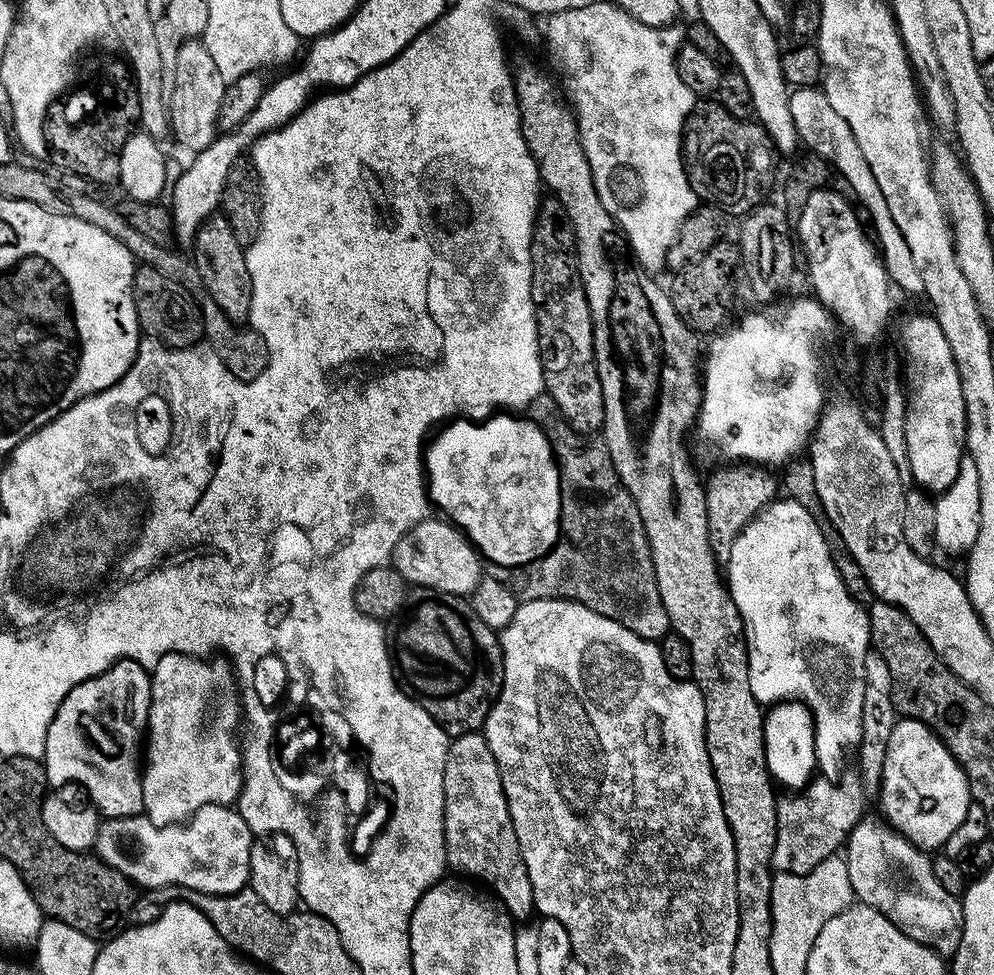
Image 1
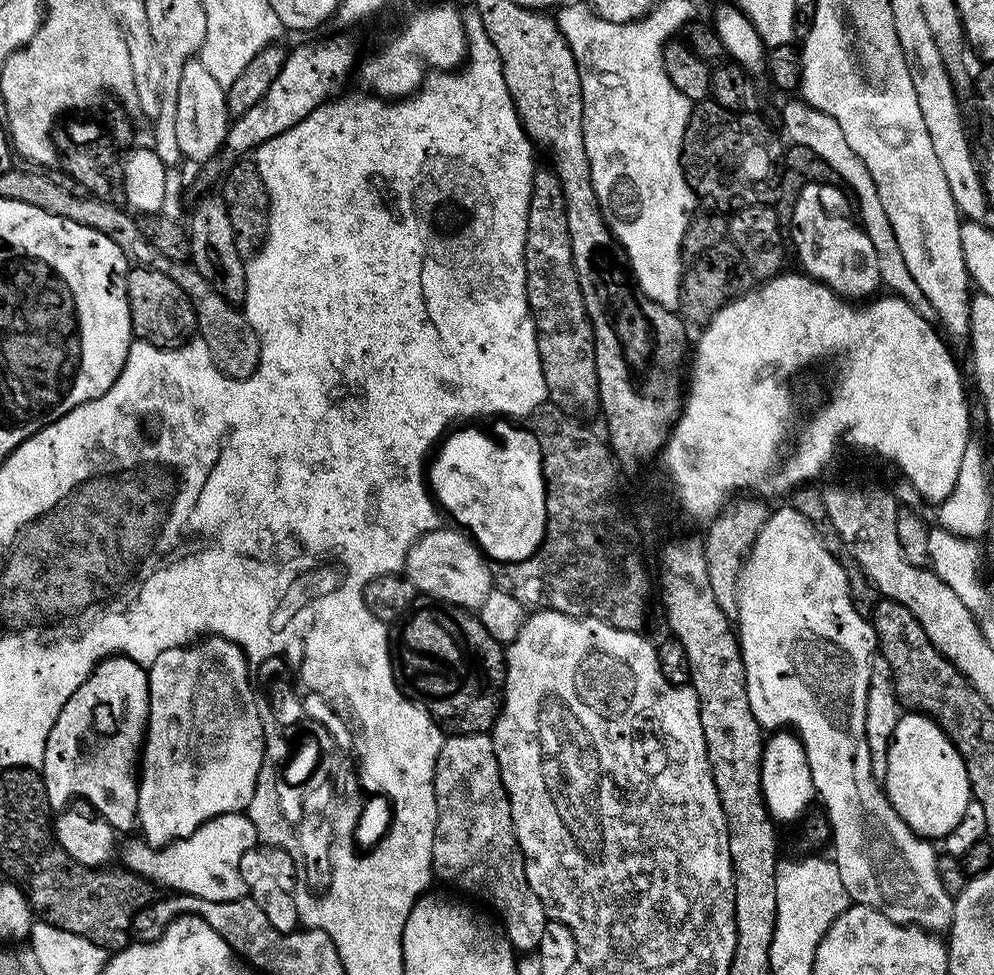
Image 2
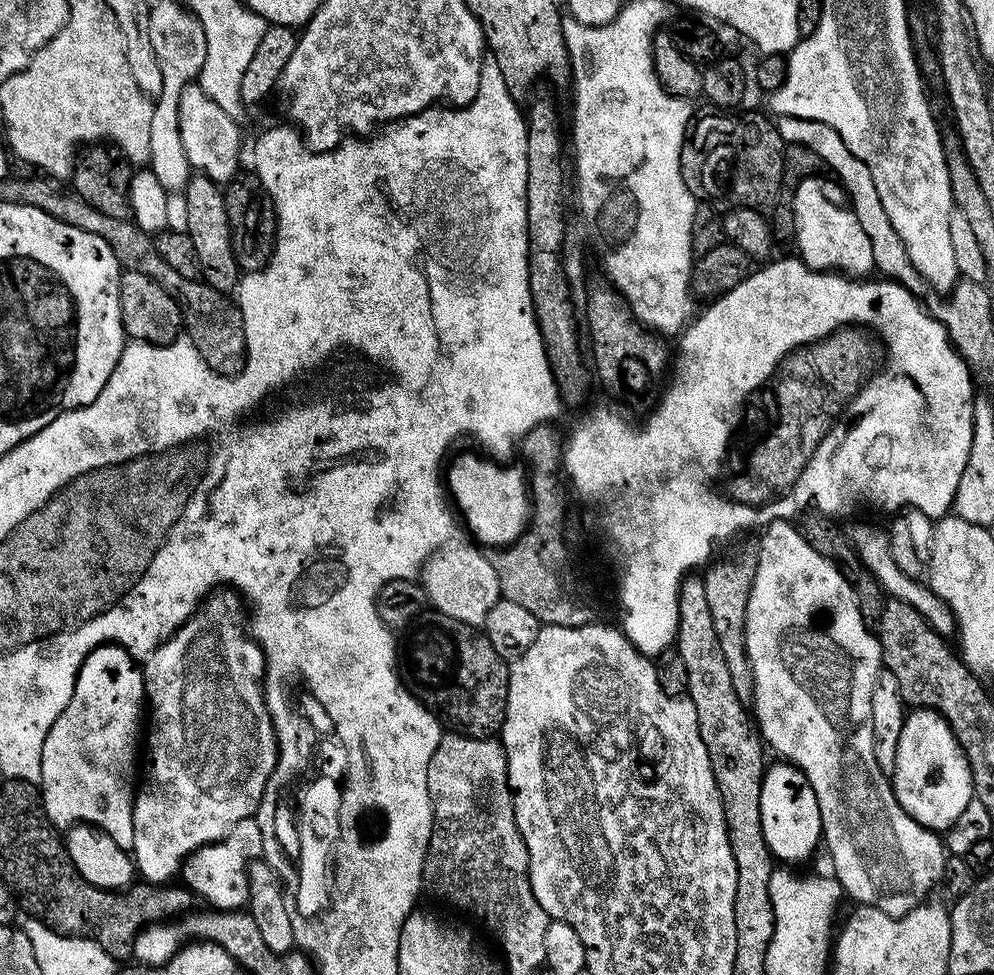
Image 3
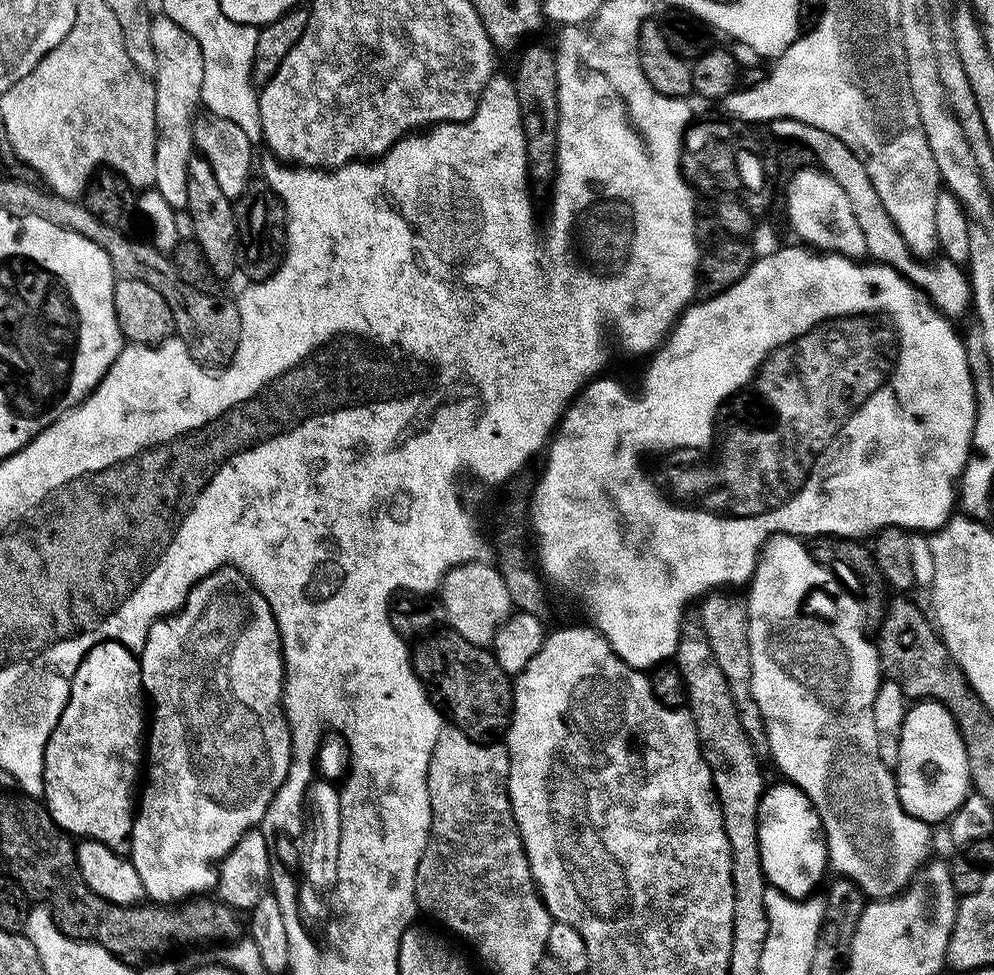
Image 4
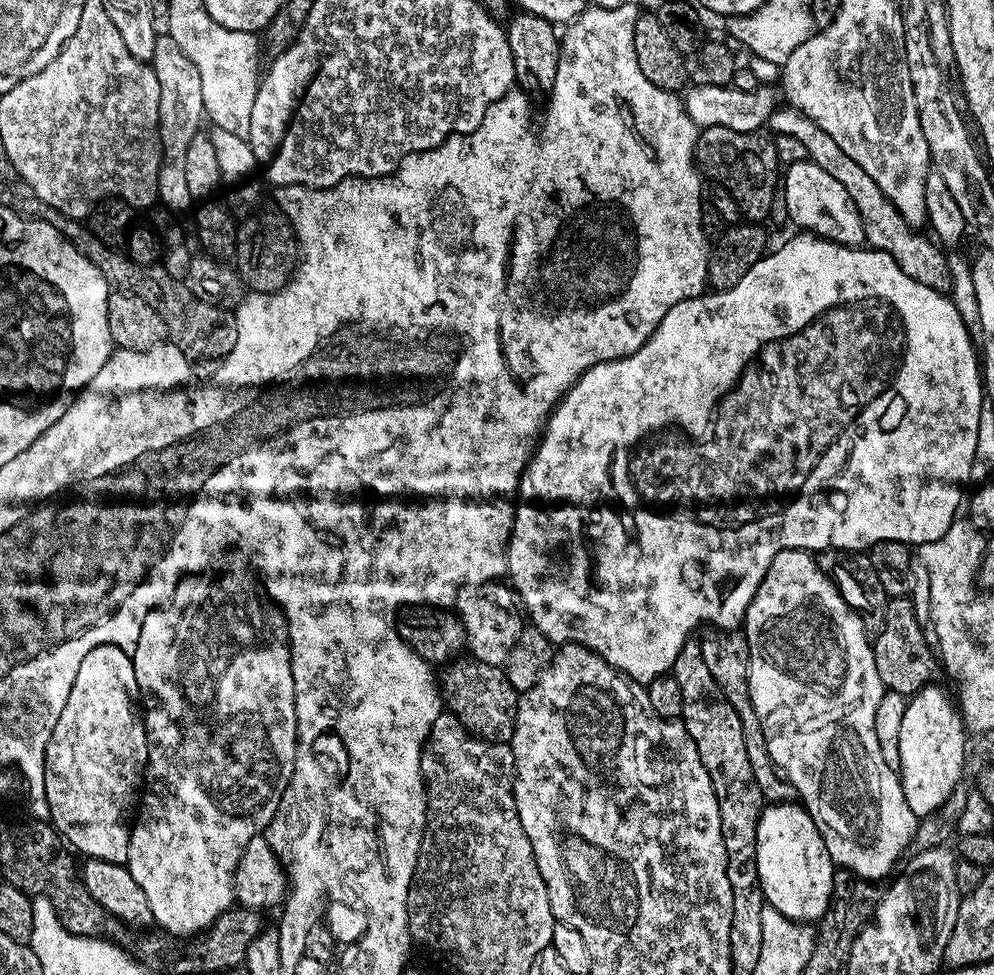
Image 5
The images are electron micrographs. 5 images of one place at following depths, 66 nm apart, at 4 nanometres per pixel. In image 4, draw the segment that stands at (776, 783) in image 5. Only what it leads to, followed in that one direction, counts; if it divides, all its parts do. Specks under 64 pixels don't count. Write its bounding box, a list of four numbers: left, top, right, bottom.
[698,594,769,756]

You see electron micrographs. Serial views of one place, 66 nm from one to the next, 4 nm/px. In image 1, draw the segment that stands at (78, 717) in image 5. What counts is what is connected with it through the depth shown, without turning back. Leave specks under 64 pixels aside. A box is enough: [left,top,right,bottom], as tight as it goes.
[42,660,152,817]

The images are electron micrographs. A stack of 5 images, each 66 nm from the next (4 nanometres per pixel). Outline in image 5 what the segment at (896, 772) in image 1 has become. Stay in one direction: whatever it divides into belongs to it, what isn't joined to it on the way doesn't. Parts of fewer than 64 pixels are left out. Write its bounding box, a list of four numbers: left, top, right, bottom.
[898,687,966,818]

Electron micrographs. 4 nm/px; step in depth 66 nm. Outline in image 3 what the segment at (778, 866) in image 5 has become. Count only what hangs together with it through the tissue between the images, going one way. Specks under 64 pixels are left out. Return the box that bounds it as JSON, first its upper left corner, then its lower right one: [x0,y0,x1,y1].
[760,762,822,862]

